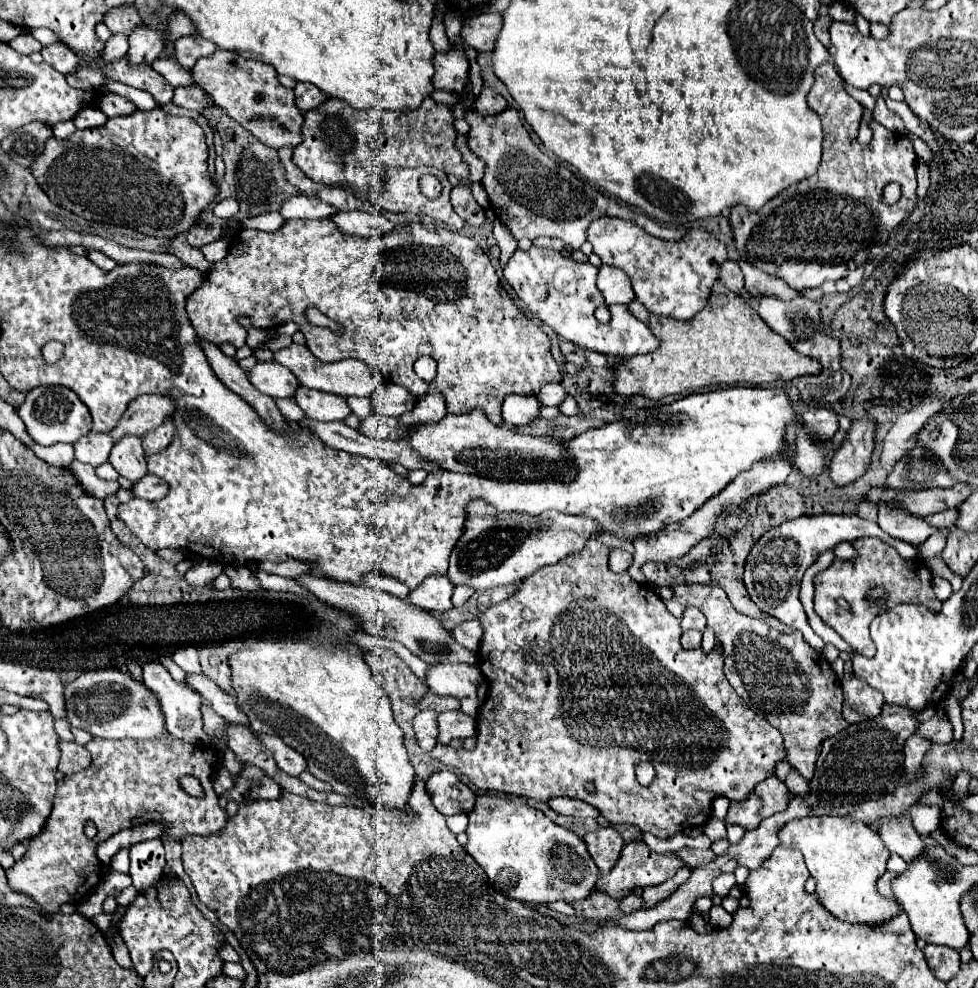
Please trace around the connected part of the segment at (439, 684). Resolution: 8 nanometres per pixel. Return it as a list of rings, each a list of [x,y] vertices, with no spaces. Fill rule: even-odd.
[[[435,663],[427,667],[427,689],[435,695],[451,695],[461,701],[463,713],[476,718],[480,707],[477,687],[483,675],[477,665],[469,663]]]

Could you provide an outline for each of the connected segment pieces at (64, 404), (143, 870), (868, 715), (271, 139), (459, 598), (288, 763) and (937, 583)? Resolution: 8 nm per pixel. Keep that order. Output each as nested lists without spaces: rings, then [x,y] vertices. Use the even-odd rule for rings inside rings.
[[[41,385],[27,393],[25,403],[21,405],[21,411],[17,409],[17,415],[23,419],[27,433],[35,443],[39,445],[53,445],[53,443],[75,443],[81,435],[87,435],[91,431],[91,415],[87,405],[81,403],[81,399],[63,385]]]
[[[161,839],[139,841],[130,849],[129,874],[137,891],[153,886],[165,869],[165,851]]]
[[[859,677],[843,683],[843,719],[847,723],[863,723],[881,715],[885,699],[873,687],[867,687]]]
[[[215,51],[209,57],[201,57],[191,73],[195,83],[213,97],[215,105],[233,117],[241,127],[251,131],[259,141],[275,149],[297,147],[303,141],[303,113],[293,103],[293,91],[277,81],[273,67],[243,59],[231,51]]]
[[[465,585],[455,587],[455,593],[453,593],[453,605],[455,605],[455,607],[463,605],[473,593],[475,593],[475,589],[471,589],[471,587],[465,587]]]
[[[257,735],[265,747],[273,753],[275,763],[281,771],[299,777],[305,771],[305,757],[301,753],[297,753],[295,749],[291,749],[289,745],[283,743],[283,739],[279,739],[277,735]]]
[[[933,577],[933,589],[935,589],[935,595],[937,595],[939,601],[949,599],[949,595],[951,595],[951,585],[949,585],[949,581],[945,581],[945,579],[941,579],[941,577]]]

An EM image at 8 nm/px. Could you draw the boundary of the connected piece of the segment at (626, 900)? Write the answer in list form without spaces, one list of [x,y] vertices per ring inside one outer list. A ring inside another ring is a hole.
[[[629,887],[629,893],[627,893],[625,897],[621,897],[621,899],[617,899],[619,909],[623,909],[623,913],[627,913],[627,915],[645,907],[645,899],[635,893],[637,889],[639,889],[639,887]]]

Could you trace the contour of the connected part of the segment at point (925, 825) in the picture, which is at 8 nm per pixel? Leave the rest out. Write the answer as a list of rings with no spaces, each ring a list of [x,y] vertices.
[[[914,804],[905,811],[911,817],[911,823],[919,835],[929,835],[939,827],[941,808],[936,806],[921,806]]]

